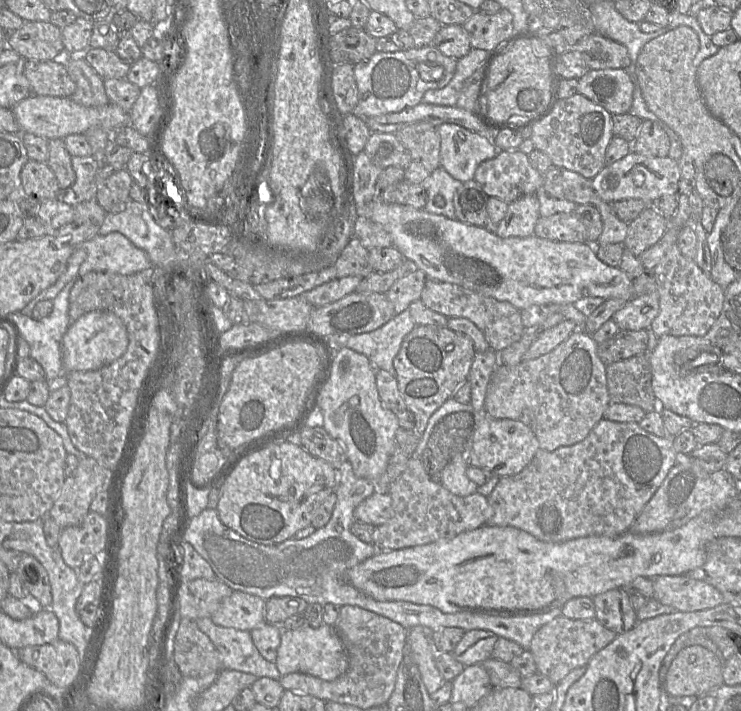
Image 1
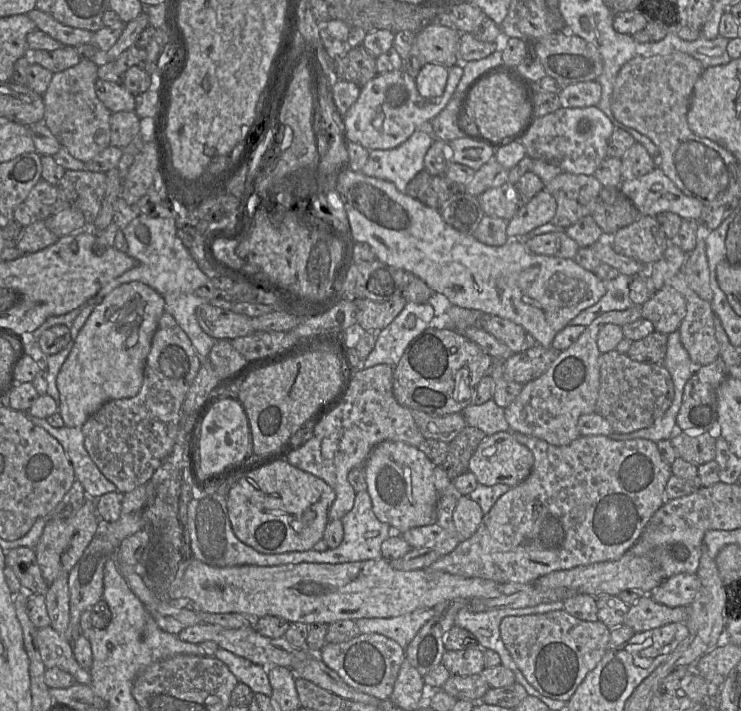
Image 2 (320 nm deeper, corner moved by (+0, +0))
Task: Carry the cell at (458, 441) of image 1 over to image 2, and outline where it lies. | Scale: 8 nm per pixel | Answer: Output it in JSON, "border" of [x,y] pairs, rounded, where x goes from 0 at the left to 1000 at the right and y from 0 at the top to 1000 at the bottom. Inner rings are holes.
{"border":[[[629,599],[606,622],[605,636],[595,657],[609,677],[633,662],[633,647],[655,613],[646,602]]]}

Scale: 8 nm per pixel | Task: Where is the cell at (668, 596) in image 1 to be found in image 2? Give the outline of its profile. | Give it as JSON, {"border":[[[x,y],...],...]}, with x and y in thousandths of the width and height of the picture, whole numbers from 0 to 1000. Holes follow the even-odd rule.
{"border":[[[865,835],[864,842],[850,852],[842,878],[860,890],[904,876],[924,876],[928,865],[930,852],[903,854],[881,844],[877,835]]]}

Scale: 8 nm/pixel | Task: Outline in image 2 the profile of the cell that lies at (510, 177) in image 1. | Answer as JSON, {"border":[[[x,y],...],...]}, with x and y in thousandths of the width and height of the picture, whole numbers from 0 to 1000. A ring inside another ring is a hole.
{"border":[[[687,256],[656,267],[645,278],[655,302],[682,309],[688,309],[702,291],[698,267]]]}

